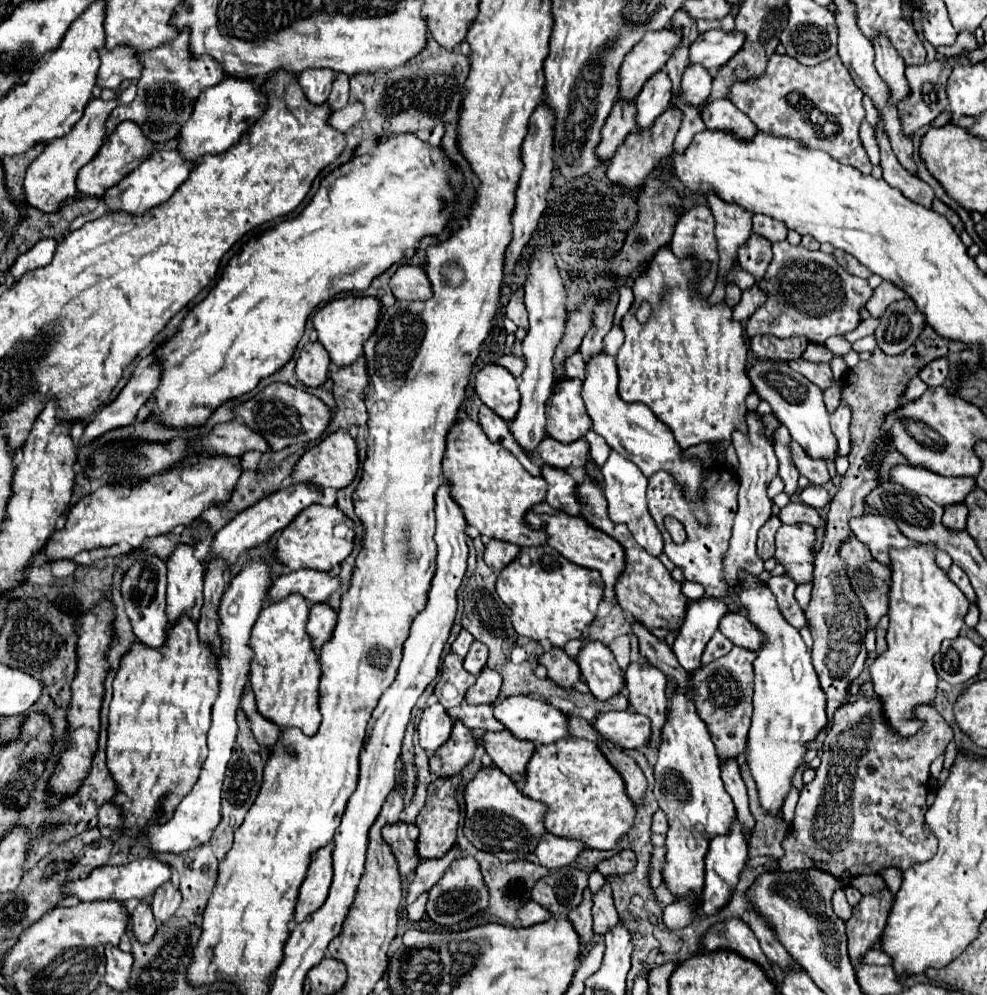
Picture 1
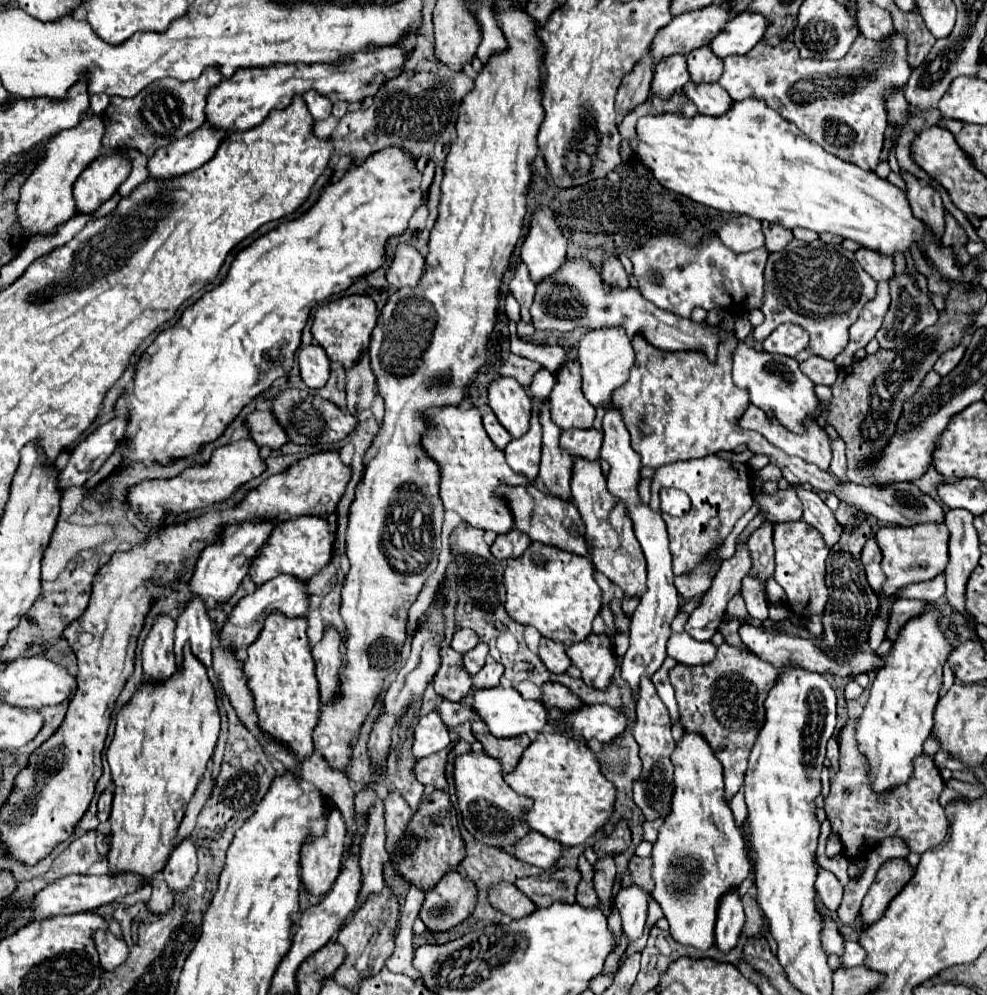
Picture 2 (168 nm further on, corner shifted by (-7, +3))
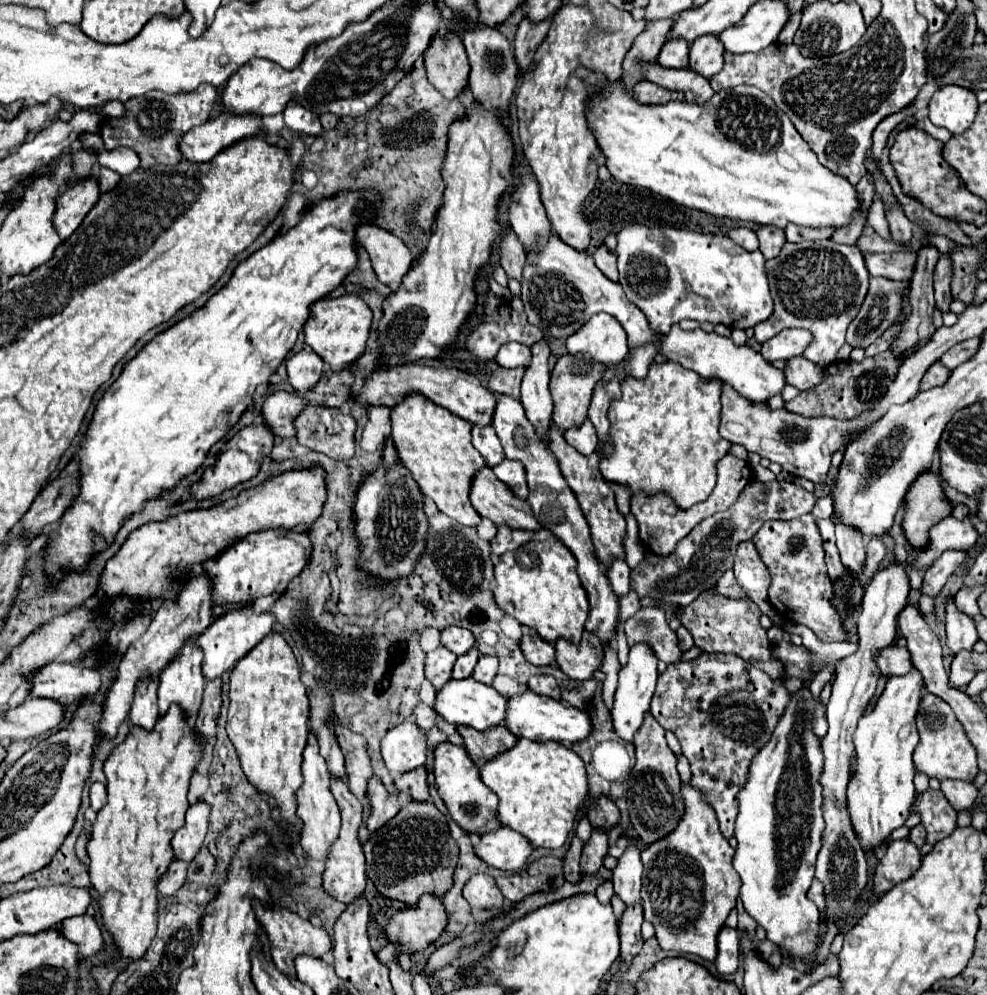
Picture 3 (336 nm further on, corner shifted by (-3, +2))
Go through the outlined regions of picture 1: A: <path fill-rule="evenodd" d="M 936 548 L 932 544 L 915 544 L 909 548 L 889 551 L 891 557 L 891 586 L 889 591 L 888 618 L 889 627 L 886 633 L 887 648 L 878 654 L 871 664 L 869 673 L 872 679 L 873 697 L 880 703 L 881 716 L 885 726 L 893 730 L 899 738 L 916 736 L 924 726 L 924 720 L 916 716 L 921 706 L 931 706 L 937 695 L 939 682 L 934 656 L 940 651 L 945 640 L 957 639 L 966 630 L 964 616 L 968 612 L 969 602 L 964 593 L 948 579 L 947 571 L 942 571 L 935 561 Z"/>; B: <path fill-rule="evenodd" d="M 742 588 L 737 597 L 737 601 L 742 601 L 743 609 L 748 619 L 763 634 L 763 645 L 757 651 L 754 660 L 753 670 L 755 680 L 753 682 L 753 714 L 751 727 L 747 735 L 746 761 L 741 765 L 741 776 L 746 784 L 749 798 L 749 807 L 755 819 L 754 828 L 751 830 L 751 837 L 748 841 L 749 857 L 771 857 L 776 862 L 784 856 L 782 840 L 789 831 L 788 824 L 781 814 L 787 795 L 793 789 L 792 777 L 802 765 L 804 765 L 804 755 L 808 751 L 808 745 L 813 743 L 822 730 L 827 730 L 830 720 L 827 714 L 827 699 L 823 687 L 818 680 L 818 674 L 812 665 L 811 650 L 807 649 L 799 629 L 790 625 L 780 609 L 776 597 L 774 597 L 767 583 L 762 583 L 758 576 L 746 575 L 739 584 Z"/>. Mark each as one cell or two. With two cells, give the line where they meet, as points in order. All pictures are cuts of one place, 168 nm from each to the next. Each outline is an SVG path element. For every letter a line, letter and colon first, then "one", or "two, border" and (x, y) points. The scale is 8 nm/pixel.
A: one
B: two, border (745, 761), (748, 774), (755, 785), (758, 805), (768, 814), (781, 815)

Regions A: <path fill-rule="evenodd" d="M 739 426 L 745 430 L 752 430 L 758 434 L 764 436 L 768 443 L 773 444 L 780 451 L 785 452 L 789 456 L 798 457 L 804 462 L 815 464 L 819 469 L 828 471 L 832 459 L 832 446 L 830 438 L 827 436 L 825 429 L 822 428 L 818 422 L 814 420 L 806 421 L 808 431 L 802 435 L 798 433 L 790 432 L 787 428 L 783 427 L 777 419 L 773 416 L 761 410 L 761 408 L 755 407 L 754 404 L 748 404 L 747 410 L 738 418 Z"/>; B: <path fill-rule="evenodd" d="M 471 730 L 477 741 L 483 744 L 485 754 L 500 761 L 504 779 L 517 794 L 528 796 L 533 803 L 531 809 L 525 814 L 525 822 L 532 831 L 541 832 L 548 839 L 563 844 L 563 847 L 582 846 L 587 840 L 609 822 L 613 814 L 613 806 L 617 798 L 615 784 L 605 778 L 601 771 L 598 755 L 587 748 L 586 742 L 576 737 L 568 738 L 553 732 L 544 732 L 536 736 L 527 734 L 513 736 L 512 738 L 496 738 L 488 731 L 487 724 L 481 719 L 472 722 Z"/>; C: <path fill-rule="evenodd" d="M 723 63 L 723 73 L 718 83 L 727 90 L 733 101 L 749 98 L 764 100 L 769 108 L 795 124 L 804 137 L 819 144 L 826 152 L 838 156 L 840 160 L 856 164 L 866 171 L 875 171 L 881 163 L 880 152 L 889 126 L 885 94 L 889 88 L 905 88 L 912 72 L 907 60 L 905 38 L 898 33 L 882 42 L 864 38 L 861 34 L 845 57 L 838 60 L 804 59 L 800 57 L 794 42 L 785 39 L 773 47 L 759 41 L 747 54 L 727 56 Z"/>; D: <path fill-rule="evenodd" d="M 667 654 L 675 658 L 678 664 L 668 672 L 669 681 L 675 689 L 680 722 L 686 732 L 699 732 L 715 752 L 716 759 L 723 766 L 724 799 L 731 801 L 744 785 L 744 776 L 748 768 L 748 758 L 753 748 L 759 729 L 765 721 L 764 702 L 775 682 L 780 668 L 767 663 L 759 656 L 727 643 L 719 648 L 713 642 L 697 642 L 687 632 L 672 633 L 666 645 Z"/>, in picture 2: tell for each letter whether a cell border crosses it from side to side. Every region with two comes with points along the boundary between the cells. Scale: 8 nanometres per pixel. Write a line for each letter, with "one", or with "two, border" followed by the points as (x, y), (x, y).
A: one
B: two, border (533, 736), (518, 762), (510, 772), (504, 775)
C: one
D: two, border (718, 648), (716, 654), (708, 663), (693, 666), (678, 663)

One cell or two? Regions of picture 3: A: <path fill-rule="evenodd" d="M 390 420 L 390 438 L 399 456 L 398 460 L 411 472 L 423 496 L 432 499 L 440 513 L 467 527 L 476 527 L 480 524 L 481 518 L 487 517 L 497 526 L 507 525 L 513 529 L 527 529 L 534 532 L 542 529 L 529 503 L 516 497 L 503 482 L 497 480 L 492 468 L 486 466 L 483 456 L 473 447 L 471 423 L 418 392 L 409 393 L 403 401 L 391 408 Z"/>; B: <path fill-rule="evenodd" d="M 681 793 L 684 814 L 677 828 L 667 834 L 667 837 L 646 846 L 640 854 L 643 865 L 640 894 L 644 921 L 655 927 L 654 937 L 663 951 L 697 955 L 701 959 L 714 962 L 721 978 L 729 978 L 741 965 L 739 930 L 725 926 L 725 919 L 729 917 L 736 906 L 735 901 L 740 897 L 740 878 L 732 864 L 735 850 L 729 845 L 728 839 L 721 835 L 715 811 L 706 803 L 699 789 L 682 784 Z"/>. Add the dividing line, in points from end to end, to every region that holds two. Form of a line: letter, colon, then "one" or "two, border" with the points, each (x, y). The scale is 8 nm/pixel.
A: two, border (486, 466), (483, 466), (473, 476), (468, 493), (470, 505), (482, 517)
B: two, border (724, 925), (717, 935), (717, 953), (714, 962)

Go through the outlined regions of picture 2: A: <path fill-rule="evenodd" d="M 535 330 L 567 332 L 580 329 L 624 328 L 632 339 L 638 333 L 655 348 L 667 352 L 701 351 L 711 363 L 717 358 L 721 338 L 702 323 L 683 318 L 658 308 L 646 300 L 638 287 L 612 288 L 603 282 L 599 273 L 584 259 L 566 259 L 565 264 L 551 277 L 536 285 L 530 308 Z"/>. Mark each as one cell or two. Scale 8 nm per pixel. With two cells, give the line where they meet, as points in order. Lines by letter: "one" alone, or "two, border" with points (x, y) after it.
A: one

